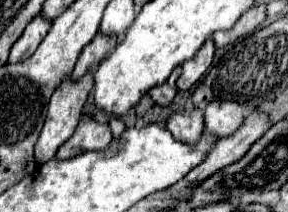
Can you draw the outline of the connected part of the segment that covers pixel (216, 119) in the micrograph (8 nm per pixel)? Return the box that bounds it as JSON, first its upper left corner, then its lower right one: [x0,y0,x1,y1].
[205,101,245,137]

